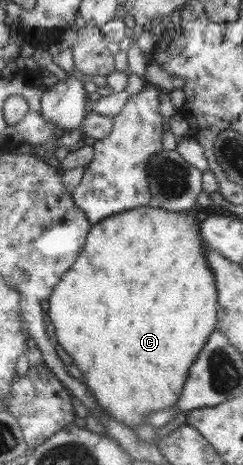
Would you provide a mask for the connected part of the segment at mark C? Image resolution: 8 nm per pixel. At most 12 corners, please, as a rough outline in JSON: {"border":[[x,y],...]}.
{"border":[[200,223],[91,226],[48,297],[65,358],[128,425],[177,403],[216,329]]}

